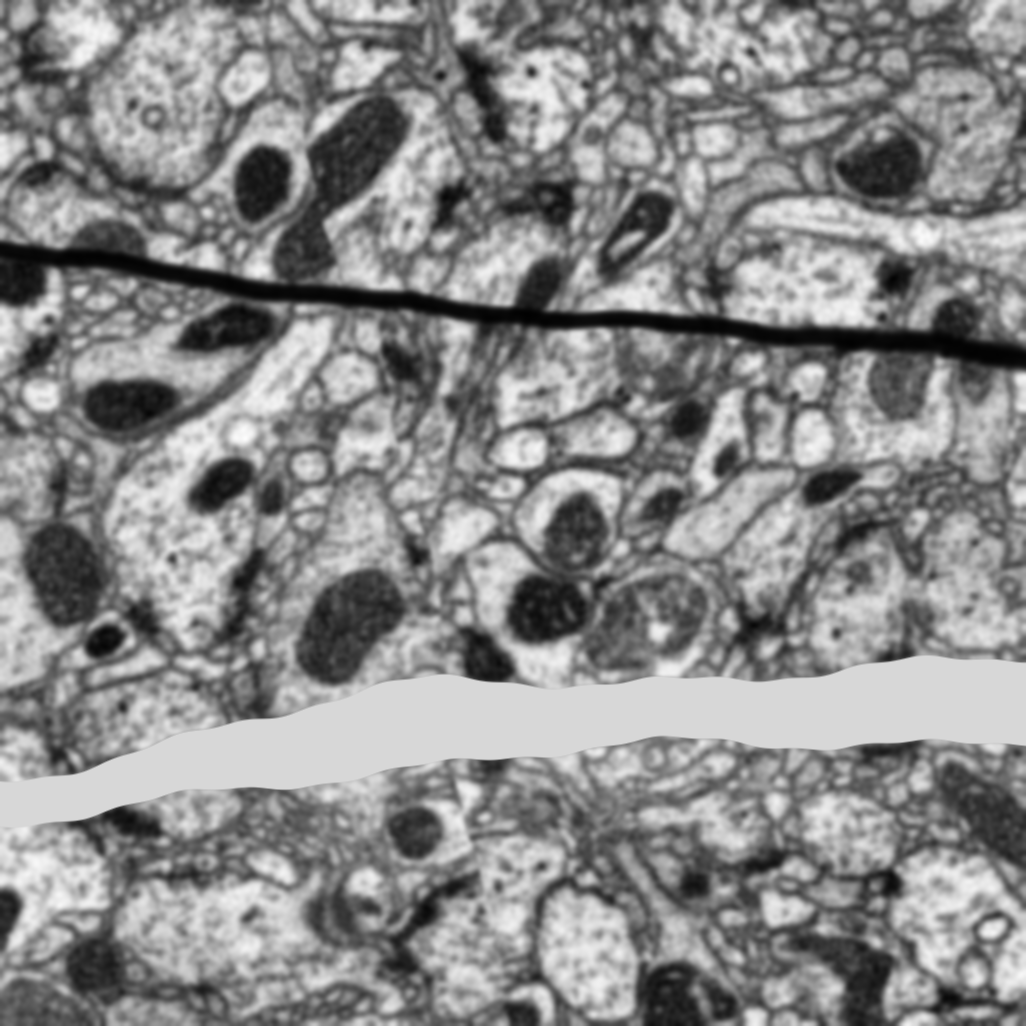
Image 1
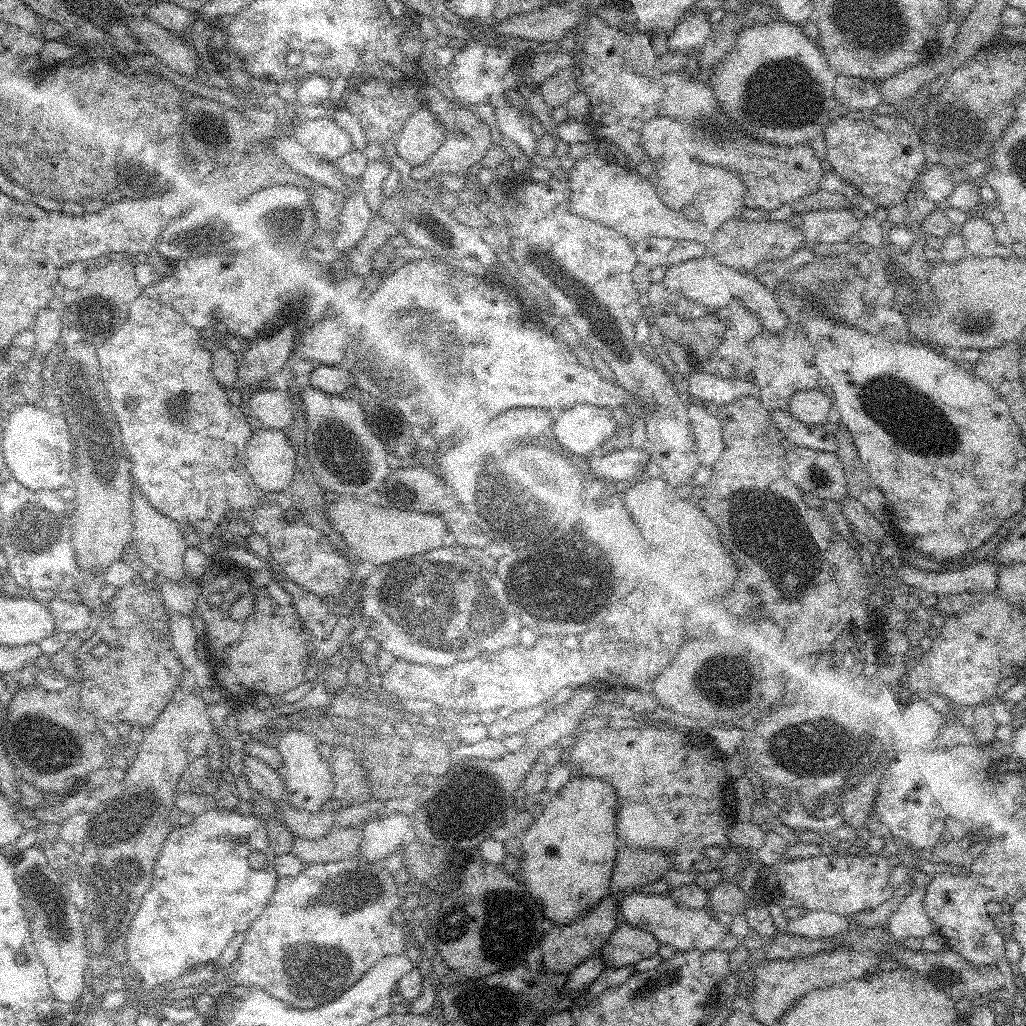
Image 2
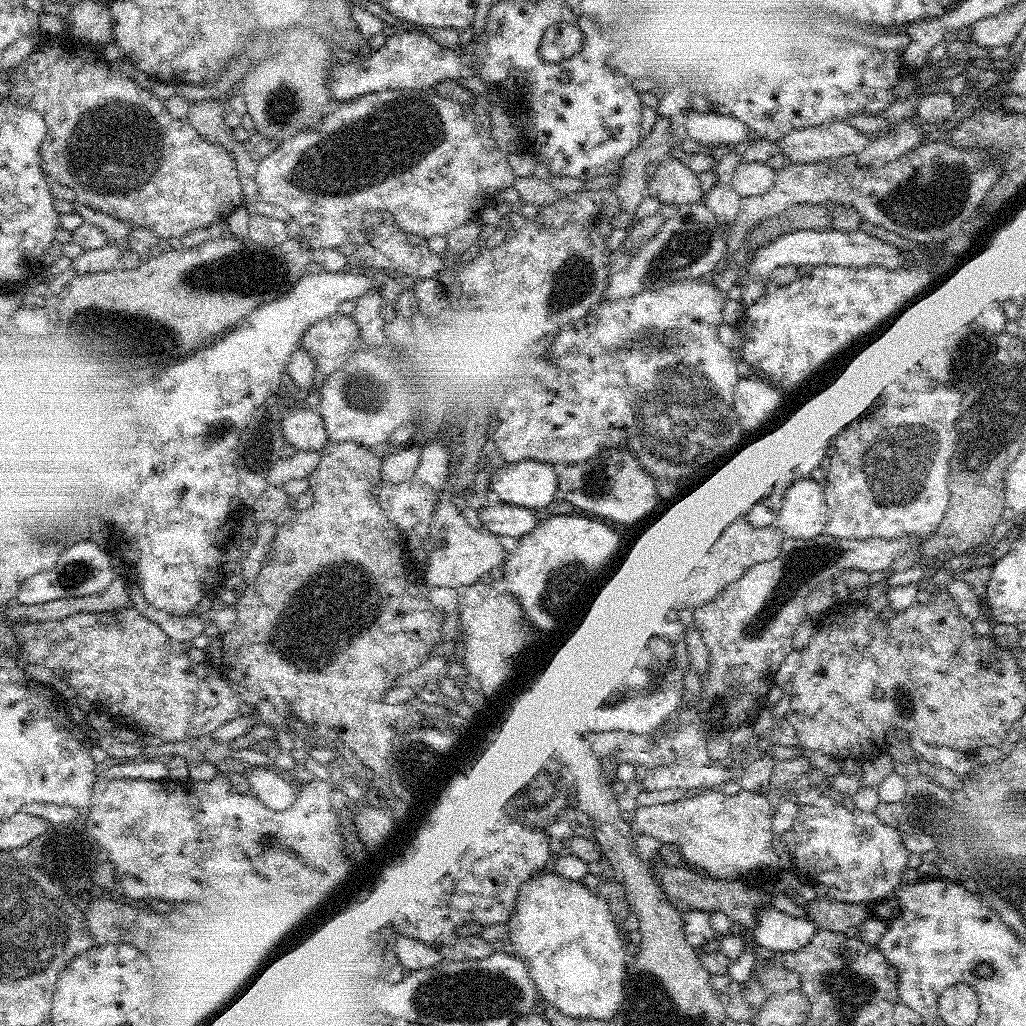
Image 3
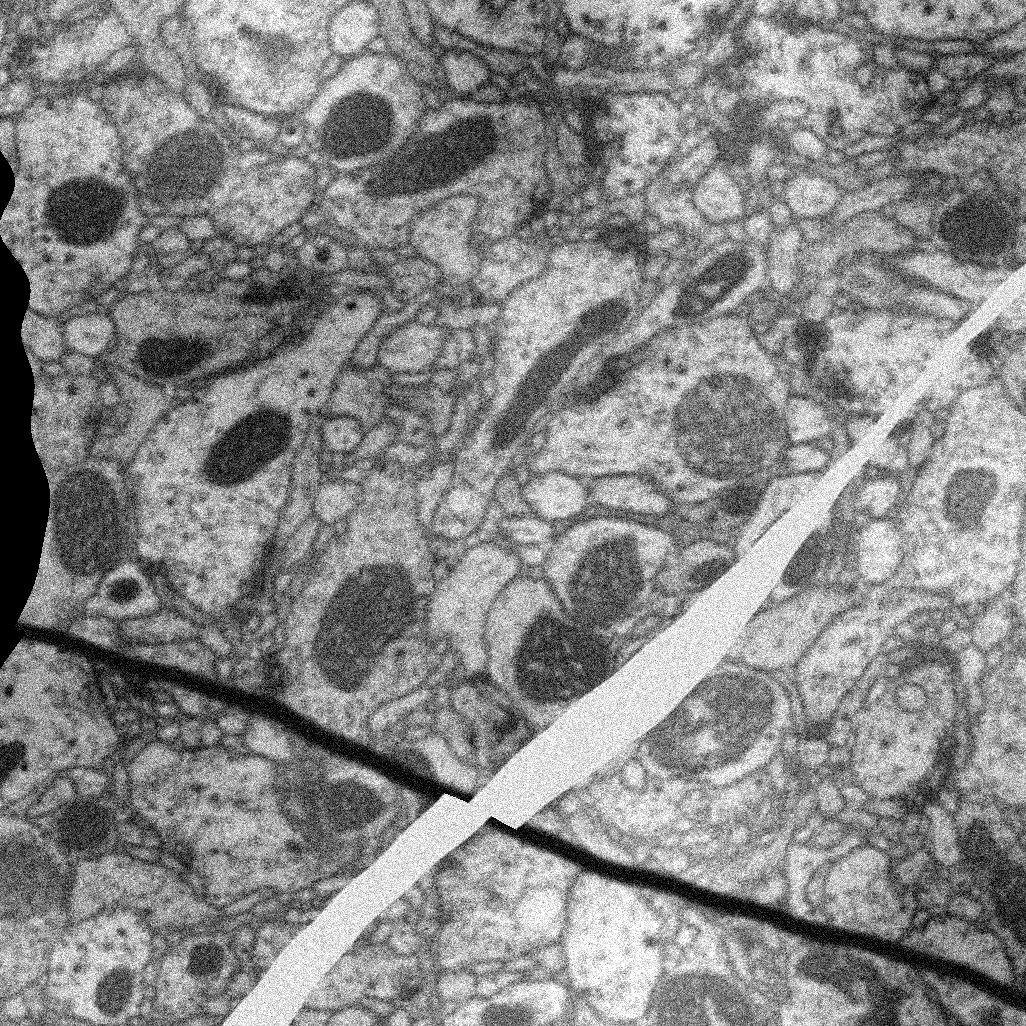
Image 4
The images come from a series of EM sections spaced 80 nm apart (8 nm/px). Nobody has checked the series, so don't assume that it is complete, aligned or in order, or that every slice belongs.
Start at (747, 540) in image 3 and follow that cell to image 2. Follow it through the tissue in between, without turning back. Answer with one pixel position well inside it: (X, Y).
(378, 535)

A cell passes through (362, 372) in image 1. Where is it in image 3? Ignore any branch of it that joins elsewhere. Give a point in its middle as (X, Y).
(331, 342)

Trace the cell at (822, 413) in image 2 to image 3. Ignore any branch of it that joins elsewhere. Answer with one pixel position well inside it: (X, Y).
(303, 430)

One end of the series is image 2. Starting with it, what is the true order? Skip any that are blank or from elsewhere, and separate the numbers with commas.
2, 4, 1, 3

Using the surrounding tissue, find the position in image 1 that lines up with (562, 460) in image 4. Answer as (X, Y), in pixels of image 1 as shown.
(516, 417)

